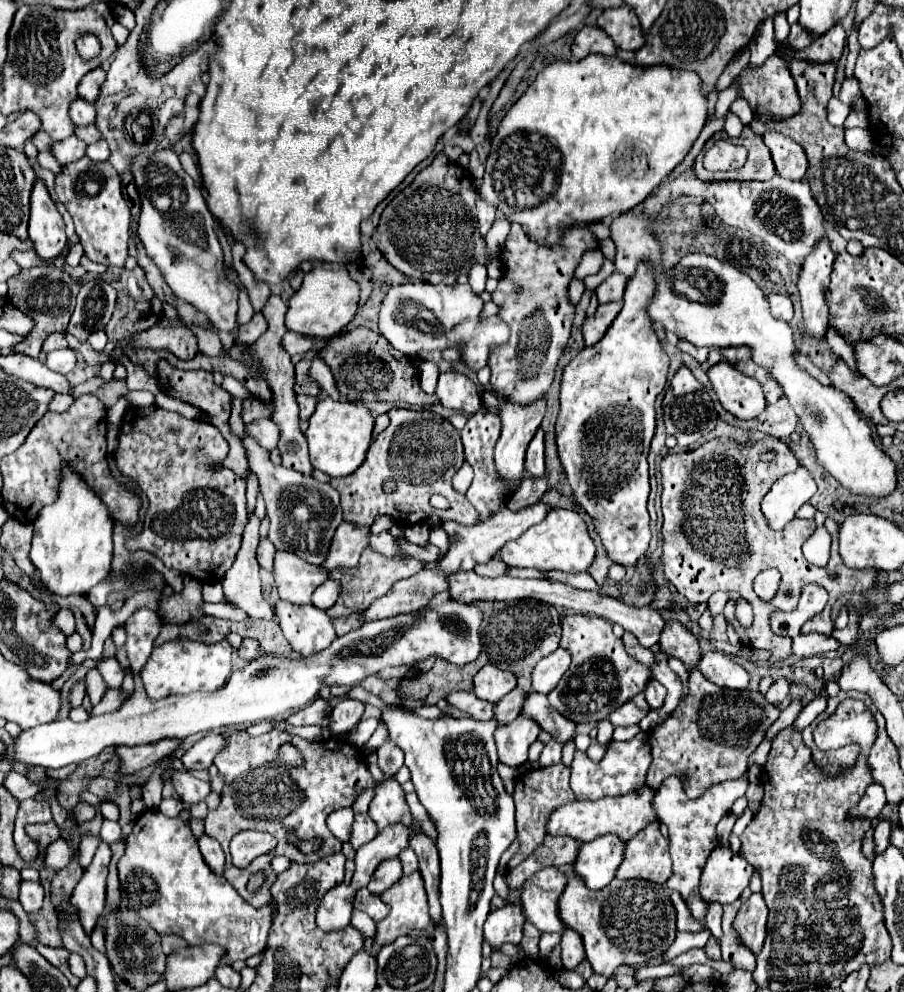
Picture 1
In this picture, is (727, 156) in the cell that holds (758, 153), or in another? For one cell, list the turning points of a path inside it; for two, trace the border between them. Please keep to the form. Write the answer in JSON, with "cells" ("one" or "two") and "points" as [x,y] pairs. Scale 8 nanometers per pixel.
{"cells":"two","points":[[705,169],[708,169],[710,172],[732,172],[732,170],[740,169],[746,163],[748,150],[746,150],[746,147],[734,144],[734,142]]}

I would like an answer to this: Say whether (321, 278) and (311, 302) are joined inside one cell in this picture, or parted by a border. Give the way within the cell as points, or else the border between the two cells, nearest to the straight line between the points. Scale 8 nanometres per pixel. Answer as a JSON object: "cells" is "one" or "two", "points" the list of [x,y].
{"cells":"one","points":[[323,290]]}

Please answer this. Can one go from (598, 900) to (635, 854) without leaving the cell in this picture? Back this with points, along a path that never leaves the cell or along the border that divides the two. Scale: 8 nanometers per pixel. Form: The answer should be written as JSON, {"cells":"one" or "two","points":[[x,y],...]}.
{"cells":"two","points":[[615,878],[620,880],[644,879],[645,881],[650,881],[653,883],[665,884]]}

